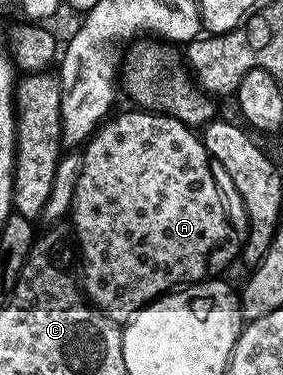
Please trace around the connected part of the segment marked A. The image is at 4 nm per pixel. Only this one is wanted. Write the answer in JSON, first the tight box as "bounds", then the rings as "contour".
{"bounds":[69,110,237,322],"contour":[[[131,110],[123,112],[120,116],[112,115],[110,119],[99,125],[95,135],[87,141],[82,149],[83,161],[77,178],[77,190],[73,190],[73,202],[69,213],[69,223],[73,229],[77,256],[81,261],[81,288],[86,299],[94,307],[100,308],[110,320],[126,322],[135,313],[140,312],[146,304],[152,304],[160,296],[166,296],[172,290],[178,290],[189,284],[198,284],[208,277],[215,278],[231,259],[237,256],[237,240],[231,233],[231,224],[227,221],[227,208],[223,205],[223,196],[219,193],[219,184],[211,173],[213,161],[207,155],[202,139],[195,136],[188,125],[182,124],[177,118],[162,112],[150,110]]]}

